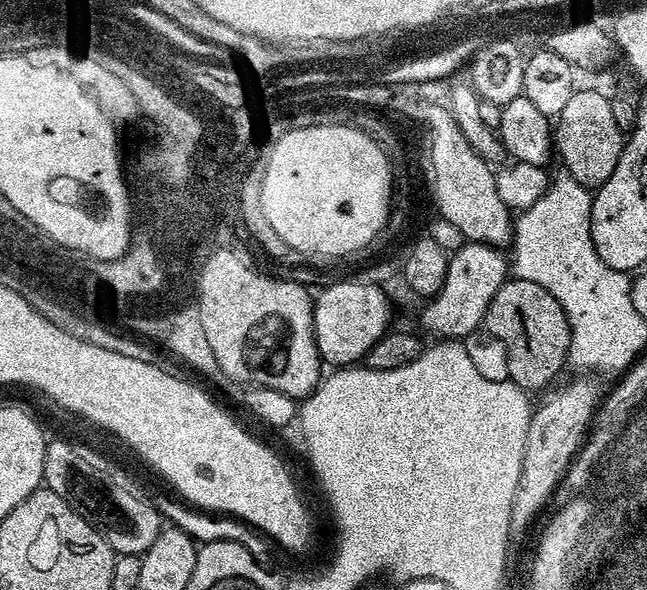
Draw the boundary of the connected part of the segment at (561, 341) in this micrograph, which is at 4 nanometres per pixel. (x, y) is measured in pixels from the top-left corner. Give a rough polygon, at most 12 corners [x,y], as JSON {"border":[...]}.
{"border":[[505,279],[483,327],[529,394],[569,363],[572,328],[538,282]]}

